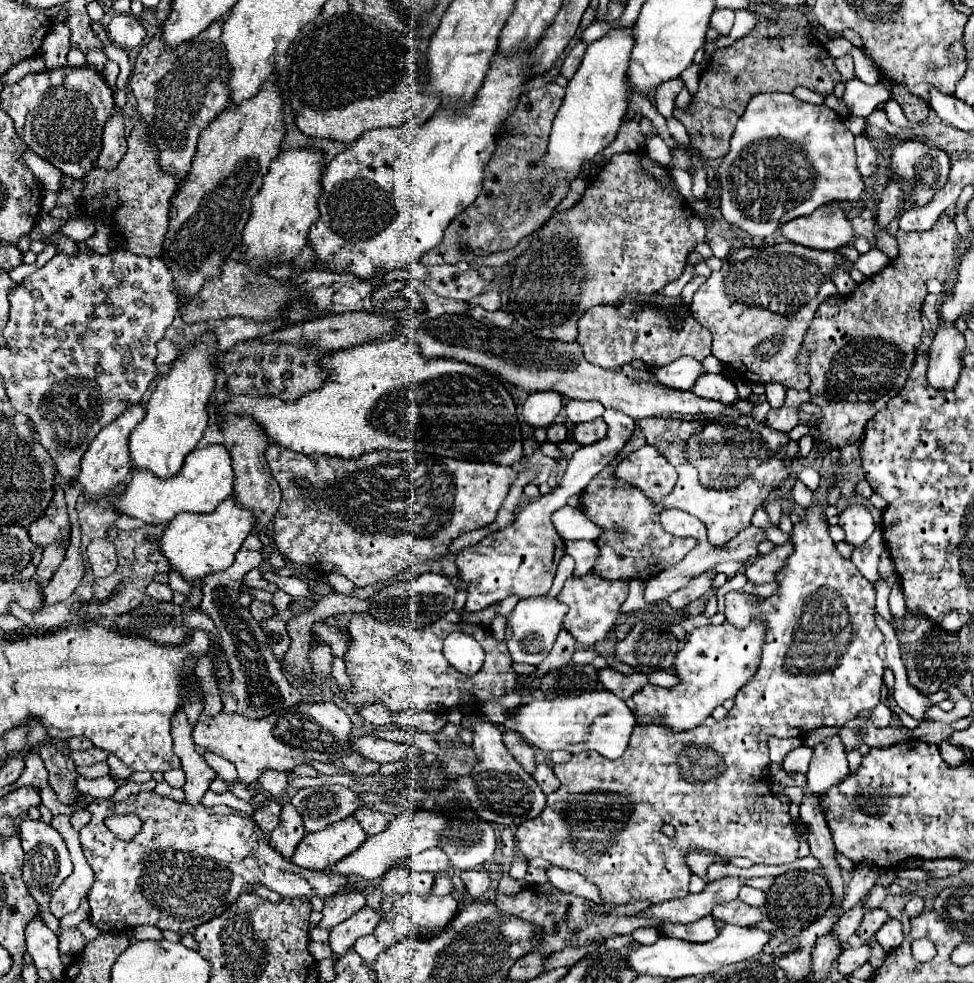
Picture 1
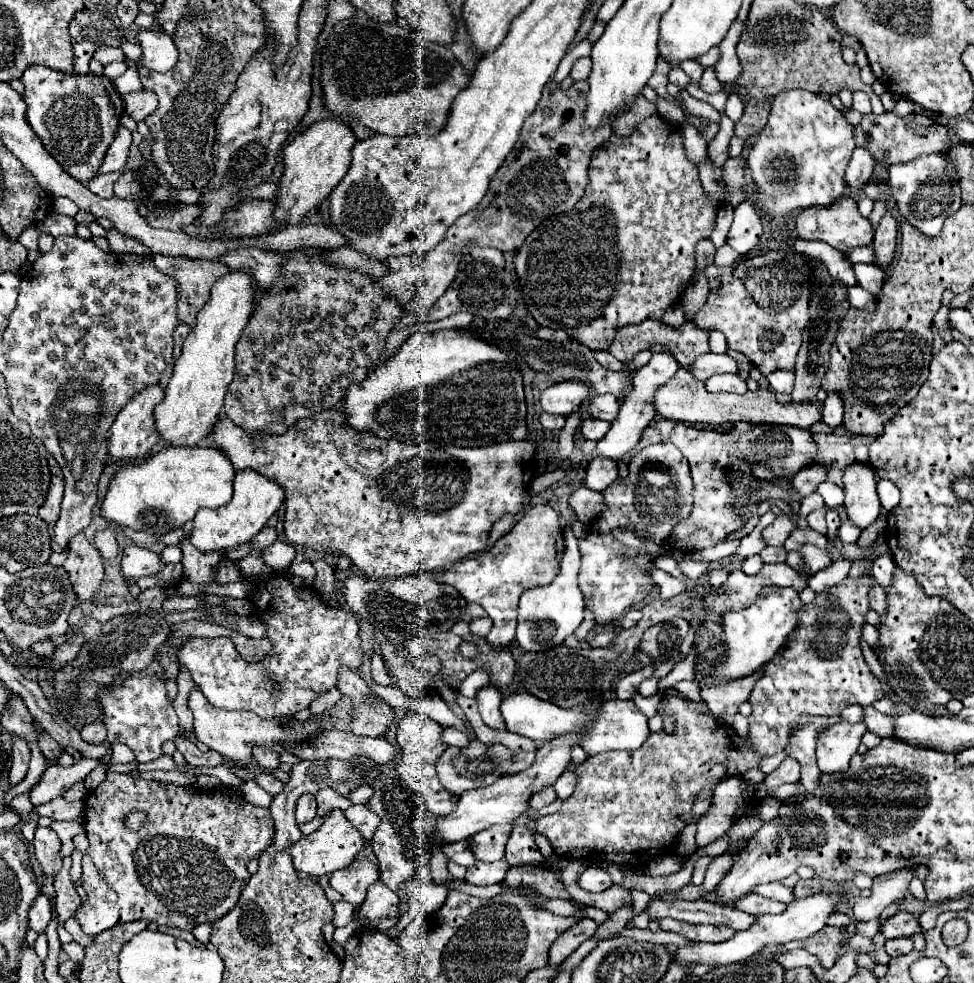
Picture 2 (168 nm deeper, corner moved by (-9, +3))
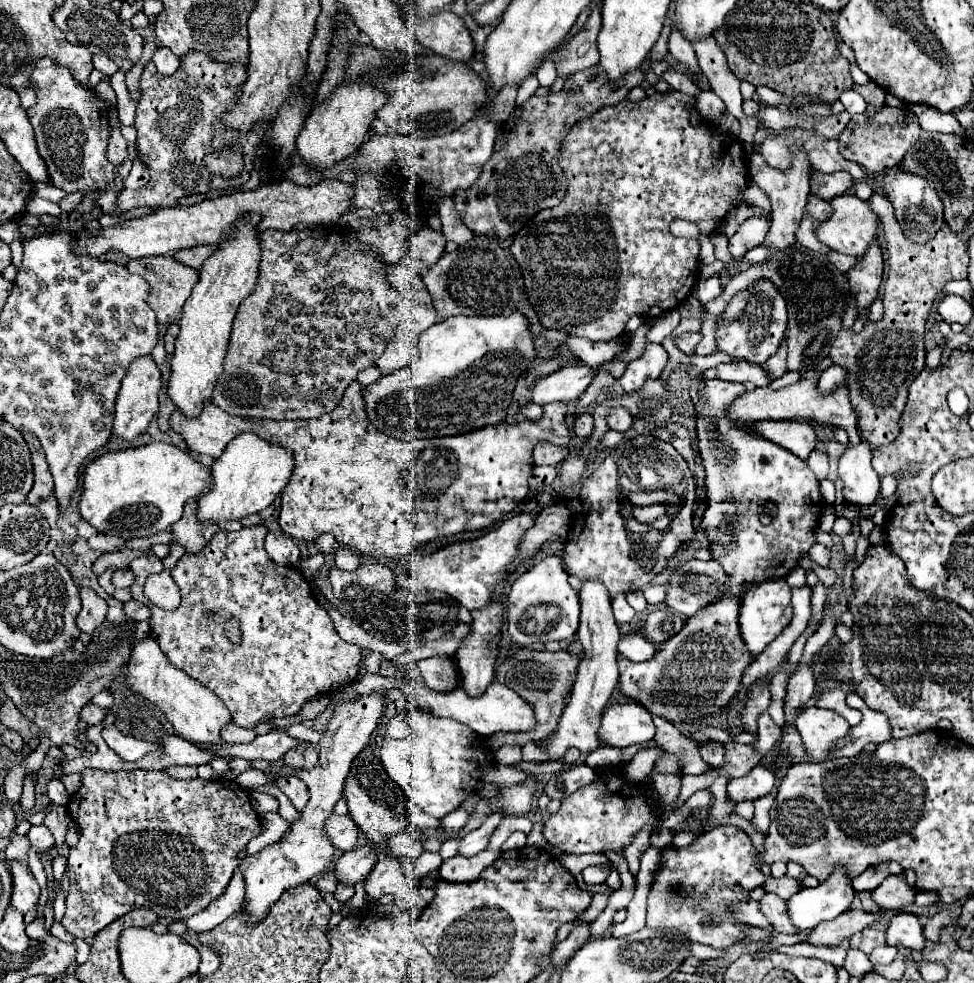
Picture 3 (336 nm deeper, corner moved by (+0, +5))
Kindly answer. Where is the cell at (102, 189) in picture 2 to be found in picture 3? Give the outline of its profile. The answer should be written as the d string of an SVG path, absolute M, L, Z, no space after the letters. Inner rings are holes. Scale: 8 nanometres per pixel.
M71 193L71 195L65 195L61 201L59 201L59 207L63 213L71 213L77 209L77 205L85 199L87 193Z

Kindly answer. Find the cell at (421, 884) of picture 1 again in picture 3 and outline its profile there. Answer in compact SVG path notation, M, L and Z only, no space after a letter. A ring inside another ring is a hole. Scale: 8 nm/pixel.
M365 749L353 761L351 773L349 773L347 783L345 783L343 797L347 799L349 815L353 817L353 821L367 835L367 839L379 849L387 847L387 837L397 835L399 831L403 831L409 825L407 803L405 803L403 789L399 789L399 785L389 779L387 771L381 765L381 759L379 759L377 751L373 753L371 749Z

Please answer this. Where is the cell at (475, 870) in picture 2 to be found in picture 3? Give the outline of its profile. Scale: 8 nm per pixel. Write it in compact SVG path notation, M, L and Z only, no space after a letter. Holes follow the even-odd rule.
M481 851L475 857L451 857L447 861L443 861L439 875L443 881L455 881L455 883L471 883L477 881L479 875L483 873L483 869L487 869L487 865L493 865L499 859L501 851Z

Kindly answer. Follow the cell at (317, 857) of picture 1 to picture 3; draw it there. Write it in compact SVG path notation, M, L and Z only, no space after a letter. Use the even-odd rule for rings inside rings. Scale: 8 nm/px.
M373 691L369 695L355 697L349 703L343 703L339 695L331 695L331 707L333 707L333 717L329 721L327 733L319 741L319 763L317 767L309 771L297 771L311 793L309 805L301 811L301 819L291 825L291 829L285 833L283 839L277 843L265 847L261 853L253 857L245 857L241 861L241 869L245 875L245 913L249 915L247 921L255 923L261 917L267 915L269 907L281 897L281 893L293 885L301 885L305 881L311 881L313 877L321 875L329 865L331 857L335 855L335 845L331 845L331 839L323 833L323 825L327 817L333 813L335 803L343 797L345 789L345 779L347 773L351 771L351 761L369 745L369 737L373 729L377 727L377 719L383 713L385 705L385 695L383 691Z

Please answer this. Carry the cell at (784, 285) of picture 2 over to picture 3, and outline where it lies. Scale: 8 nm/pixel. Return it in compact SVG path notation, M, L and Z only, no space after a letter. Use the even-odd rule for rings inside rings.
M759 279L759 281L755 281L755 289L751 289L751 297L747 299L747 313L743 313L743 317L737 317L735 321L729 321L729 323L717 319L715 333L717 333L719 351L729 353L737 361L763 365L771 355L775 355L779 351L779 347L785 339L785 333L787 333L787 303L785 303L783 295L779 295L779 289L769 283L769 279Z

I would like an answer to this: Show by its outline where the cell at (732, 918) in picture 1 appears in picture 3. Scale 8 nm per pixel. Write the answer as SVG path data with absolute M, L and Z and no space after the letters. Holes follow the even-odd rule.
M765 893L759 901L759 909L777 933L797 933L791 921L785 917L785 901L773 893Z

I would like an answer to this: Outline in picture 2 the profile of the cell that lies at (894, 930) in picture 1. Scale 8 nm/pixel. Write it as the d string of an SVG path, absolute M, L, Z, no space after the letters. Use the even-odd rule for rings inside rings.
M890 939L884 945L884 951L890 957L898 957L898 955L906 955L912 951L912 939Z

